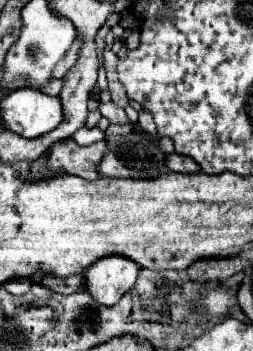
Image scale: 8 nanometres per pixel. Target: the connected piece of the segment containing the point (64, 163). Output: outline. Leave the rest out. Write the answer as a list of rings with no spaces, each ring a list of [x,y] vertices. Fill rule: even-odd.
[[[73,139],[57,141],[49,149],[49,169],[55,173],[71,173],[83,179],[97,179],[101,177],[95,165],[101,161],[103,153],[107,151],[105,141],[97,141],[93,145],[81,147]]]

